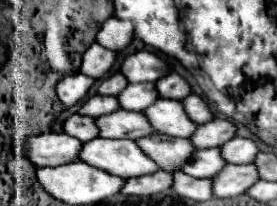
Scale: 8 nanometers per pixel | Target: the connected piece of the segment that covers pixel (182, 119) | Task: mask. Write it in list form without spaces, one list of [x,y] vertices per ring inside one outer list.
[[[160,99],[146,111],[148,119],[152,119],[152,127],[158,133],[166,133],[172,137],[192,137],[196,131],[196,123],[188,117],[184,105],[176,99]]]

